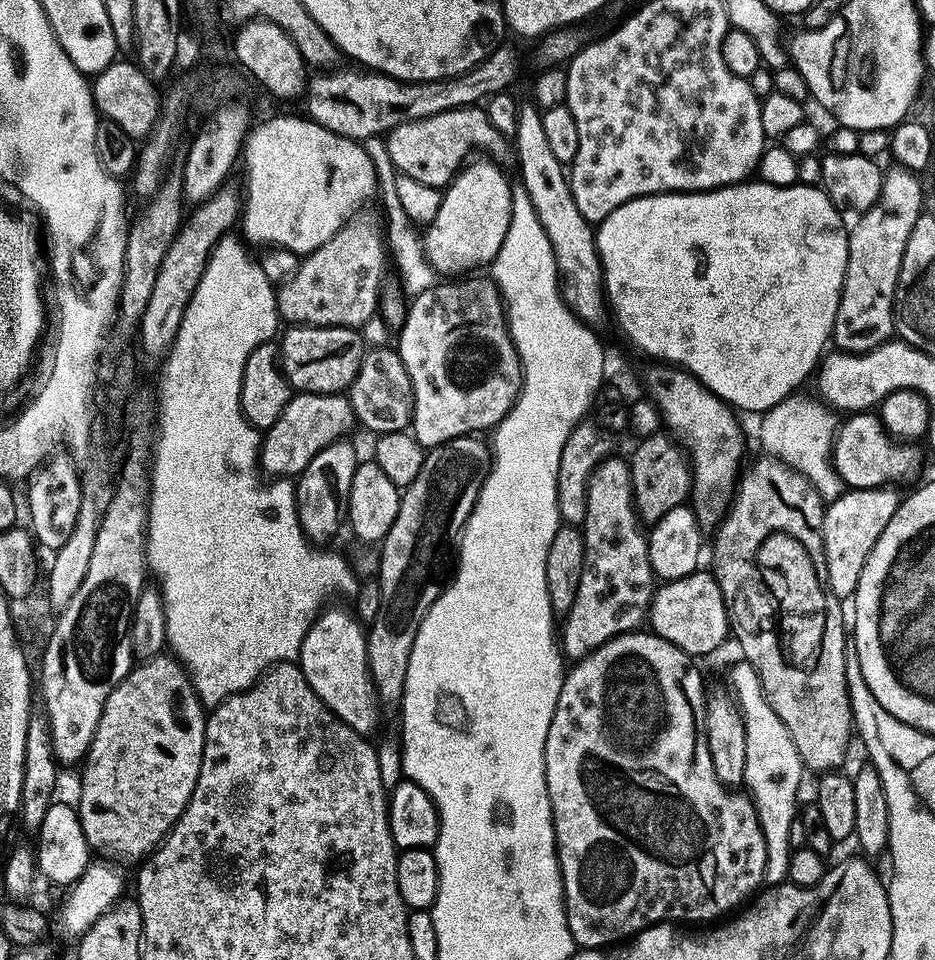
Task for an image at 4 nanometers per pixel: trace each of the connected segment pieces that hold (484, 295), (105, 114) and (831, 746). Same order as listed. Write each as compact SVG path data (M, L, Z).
M476 274L471 278L452 278L433 284L431 288L411 297L398 332L398 351L414 390L410 432L421 448L431 450L459 436L483 433L483 428L495 429L504 415L516 405L524 369L508 332L506 305L495 280L483 280L480 274Z
M117 59L109 68L96 73L90 84L92 101L103 119L117 123L132 140L140 142L156 129L162 107L162 92L156 89L159 87L151 76L141 70L139 64L128 60Z
M823 658L808 669L782 667L778 670L778 676L780 678L769 679L768 687L764 689L764 696L770 708L790 730L795 749L798 750L805 769L810 772L829 769L830 760L845 758L850 734L852 735L854 730L844 660Z

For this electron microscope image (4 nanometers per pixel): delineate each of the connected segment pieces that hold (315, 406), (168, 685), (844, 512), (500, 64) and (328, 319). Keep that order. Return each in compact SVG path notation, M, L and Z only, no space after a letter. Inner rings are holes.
M297 391L282 414L266 429L260 445L259 467L272 478L299 477L304 467L326 446L343 440L354 428L352 407L347 395L331 392ZM268 471L268 472L267 472Z
M161 654L137 663L134 668L112 688L106 706L102 706L102 718L98 718L94 738L82 761L85 768L80 780L78 811L88 847L93 853L100 852L96 854L116 862L143 861L160 847L186 810L190 794L194 794L204 749L206 708L200 703L184 665L175 655Z
M885 486L844 490L824 509L822 542L826 554L826 574L830 590L841 602L851 601L855 597L856 587L862 578L862 566L866 566L866 558L870 558L874 542L878 542L882 530L886 530L890 518L894 518L898 510L902 496L894 489Z
M501 43L488 53L488 59L475 64L469 72L441 80L396 80L382 72L357 70L324 70L313 75L306 85L307 119L321 124L339 136L357 142L368 142L371 136L387 134L407 120L430 118L455 108L470 108L509 89L520 72L520 60L510 45Z
M368 210L361 211L359 214L352 217L348 223L343 224L338 230L338 234L334 234L334 238L330 238L330 242L326 242L322 246L315 248L313 252L307 253L301 259L298 270L286 281L285 284L279 285L276 288L276 310L281 321L287 322L289 325L295 326L298 324L309 324L315 328L355 328L363 329L363 324L371 318L372 315L377 315L378 309L382 304L382 287L380 283L384 280L384 250L386 254L386 232L382 227L382 220L376 216L371 216Z

